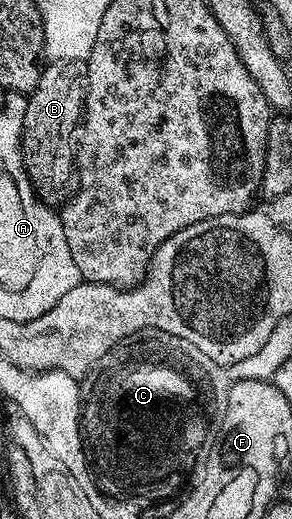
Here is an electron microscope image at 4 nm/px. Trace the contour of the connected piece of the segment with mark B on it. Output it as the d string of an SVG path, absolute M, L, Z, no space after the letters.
M82 59L48 62L40 70L37 85L26 96L27 108L23 114L21 137L23 168L35 196L52 209L58 208L68 198L69 188L77 175L77 163L73 158L73 136L80 126L83 101L86 98L87 64Z

